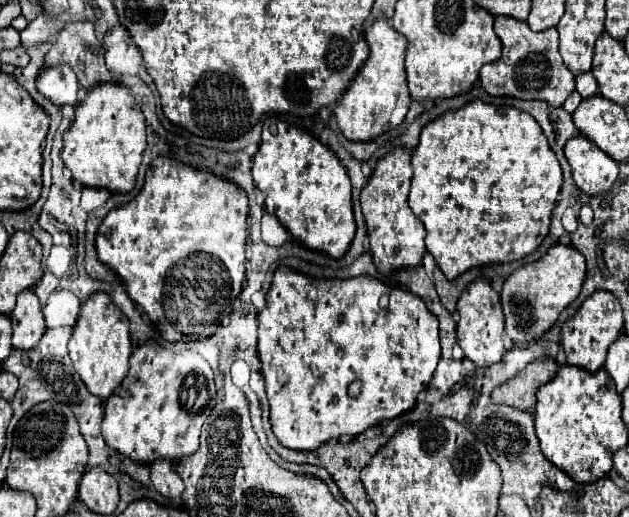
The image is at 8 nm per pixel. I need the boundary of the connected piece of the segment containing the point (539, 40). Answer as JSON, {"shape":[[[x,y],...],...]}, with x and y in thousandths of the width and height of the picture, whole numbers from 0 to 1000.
{"shape":[[[787,31],[787,66],[800,81],[800,108],[790,120],[765,132],[765,162],[781,186],[816,186],[831,193],[866,193],[870,201],[892,205],[914,174],[914,147],[895,124],[889,104],[886,54],[847,62],[838,43],[812,31]]]}

